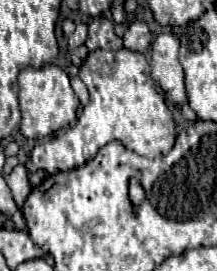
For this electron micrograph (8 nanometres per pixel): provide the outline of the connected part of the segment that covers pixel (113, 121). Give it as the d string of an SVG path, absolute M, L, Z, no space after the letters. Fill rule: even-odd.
M119 49L119 51L91 51L87 55L87 59L81 65L79 77L83 79L83 83L89 89L89 103L83 107L77 125L67 129L67 131L59 131L51 137L49 143L41 143L35 145L29 151L29 161L37 167L37 169L45 169L47 173L59 173L59 171L71 171L75 167L85 165L103 145L111 143L111 141L119 141L121 145L125 145L129 151L135 151L141 157L153 159L159 155L165 155L171 151L173 143L175 143L175 121L173 121L173 113L167 109L163 95L157 91L153 79L151 79L151 67L145 59L143 53L137 51L129 51L129 49Z

